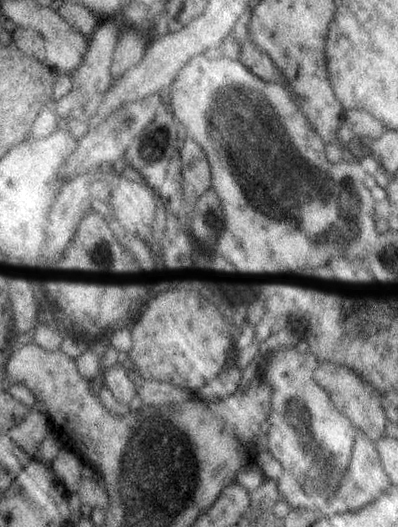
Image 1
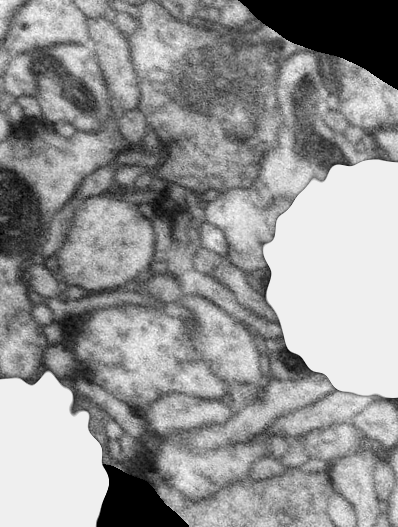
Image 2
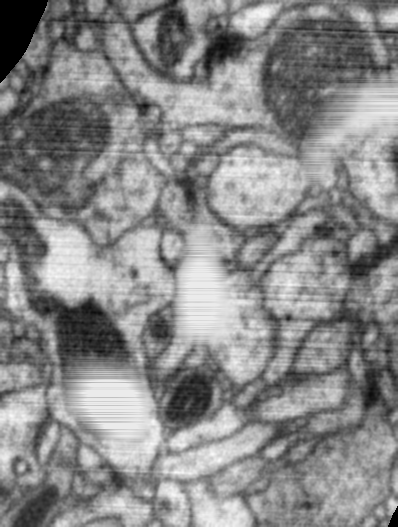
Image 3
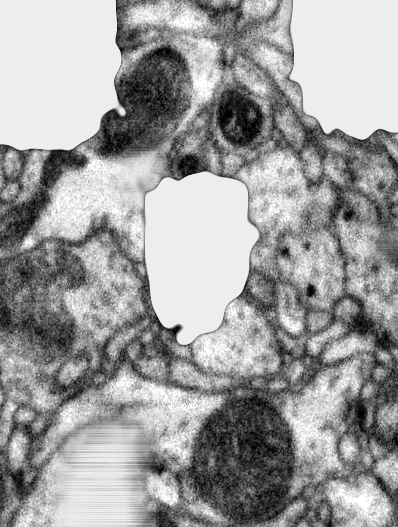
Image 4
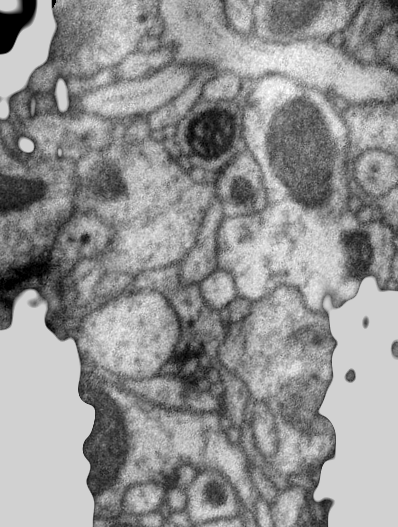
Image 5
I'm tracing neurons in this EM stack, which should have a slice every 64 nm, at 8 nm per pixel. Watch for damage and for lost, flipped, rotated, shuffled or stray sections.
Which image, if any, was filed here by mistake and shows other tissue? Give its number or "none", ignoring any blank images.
none

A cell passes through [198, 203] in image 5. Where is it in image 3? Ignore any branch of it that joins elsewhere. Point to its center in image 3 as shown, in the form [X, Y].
[239, 335]

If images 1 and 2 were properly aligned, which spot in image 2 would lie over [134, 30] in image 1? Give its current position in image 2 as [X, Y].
[396, 423]

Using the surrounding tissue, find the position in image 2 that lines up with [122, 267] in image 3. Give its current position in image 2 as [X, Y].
[256, 214]

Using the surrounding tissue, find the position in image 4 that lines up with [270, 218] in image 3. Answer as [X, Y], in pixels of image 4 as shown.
[252, 312]

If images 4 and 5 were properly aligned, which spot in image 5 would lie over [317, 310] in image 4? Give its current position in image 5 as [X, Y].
[65, 277]

